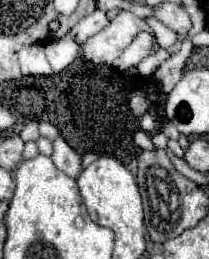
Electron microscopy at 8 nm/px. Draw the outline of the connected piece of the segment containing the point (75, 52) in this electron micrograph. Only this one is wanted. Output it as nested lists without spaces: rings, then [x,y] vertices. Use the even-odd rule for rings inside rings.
[[[67,35],[64,38],[58,39],[57,42],[49,44],[49,38],[44,41],[38,42],[43,46],[45,50],[45,56],[47,56],[47,62],[51,66],[51,74],[61,73],[67,64],[71,64],[75,58],[81,57],[81,48]]]

